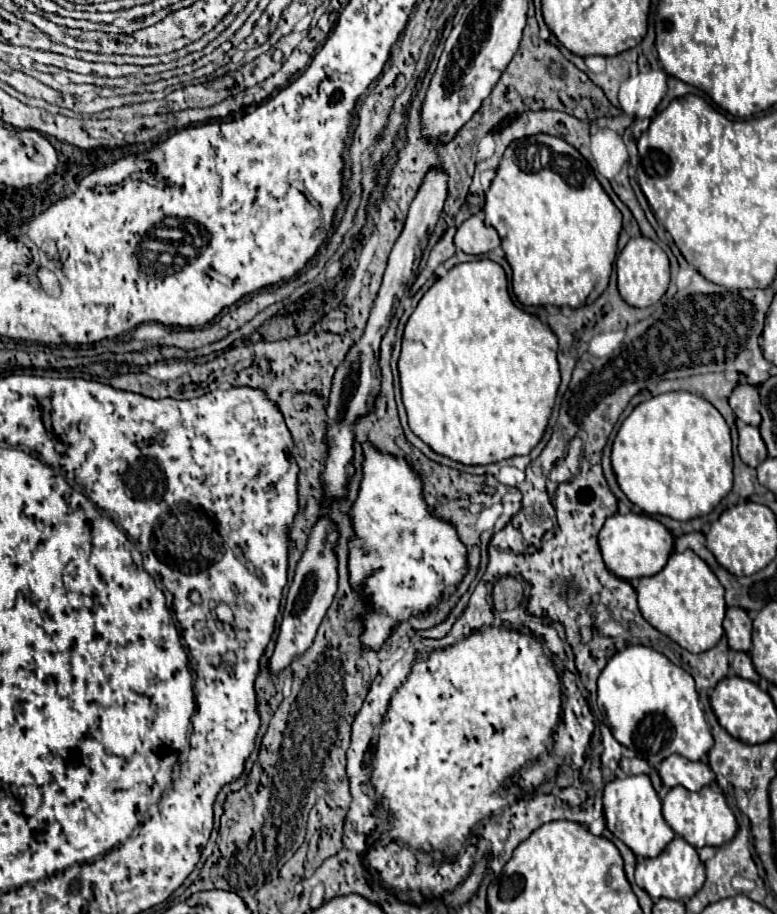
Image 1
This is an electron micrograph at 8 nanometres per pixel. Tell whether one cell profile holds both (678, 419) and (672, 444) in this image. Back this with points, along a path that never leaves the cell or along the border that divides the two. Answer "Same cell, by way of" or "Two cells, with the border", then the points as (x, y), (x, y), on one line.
Same cell, by way of (678, 432)

